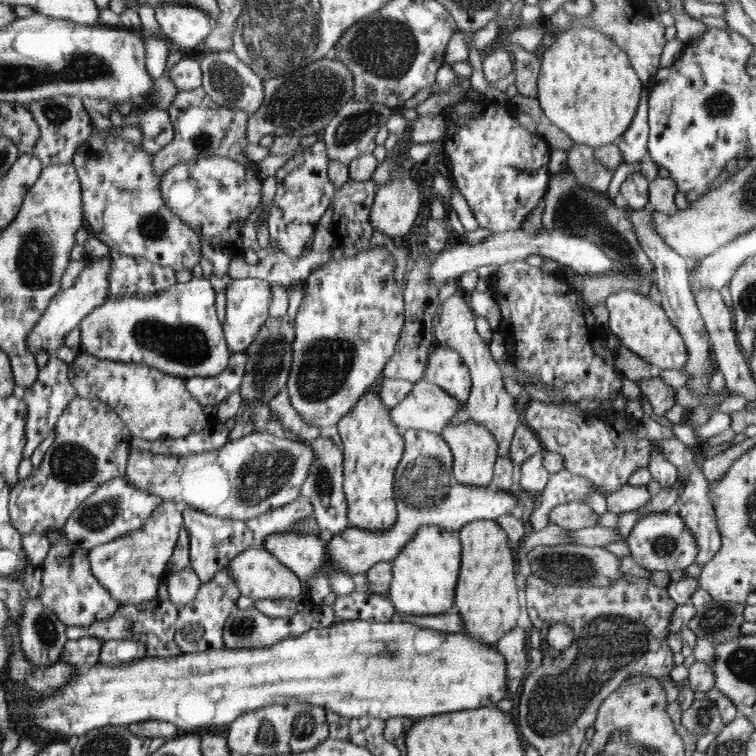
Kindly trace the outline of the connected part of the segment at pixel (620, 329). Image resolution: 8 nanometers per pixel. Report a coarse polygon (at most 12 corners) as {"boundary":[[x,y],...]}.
{"boundary":[[620,290],[605,329],[654,370],[682,370],[688,347],[656,300]]}

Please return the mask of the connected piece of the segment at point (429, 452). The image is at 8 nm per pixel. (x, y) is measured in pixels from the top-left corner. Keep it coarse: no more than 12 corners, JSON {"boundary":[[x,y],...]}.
{"boundary":[[408,429],[390,530],[328,538],[328,570],[392,561],[424,525],[459,532],[521,504],[464,486],[442,435]]}

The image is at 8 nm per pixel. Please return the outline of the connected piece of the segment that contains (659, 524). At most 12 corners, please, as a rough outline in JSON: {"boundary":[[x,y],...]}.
{"boundary":[[675,510],[642,516],[626,540],[650,572],[684,570],[694,534]]}

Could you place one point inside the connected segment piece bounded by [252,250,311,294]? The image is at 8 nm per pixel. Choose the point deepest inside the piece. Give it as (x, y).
(278, 267)

